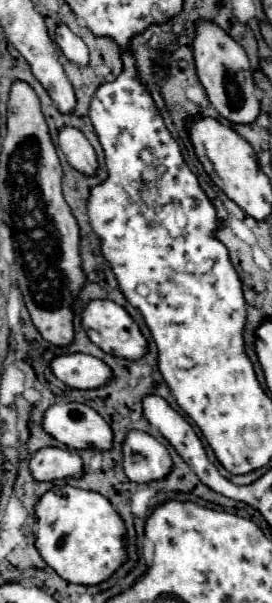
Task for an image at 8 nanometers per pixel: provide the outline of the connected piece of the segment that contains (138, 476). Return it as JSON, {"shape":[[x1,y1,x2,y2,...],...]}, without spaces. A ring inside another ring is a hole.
{"shape":[[131,431,123,441,123,469,131,481,149,483,171,471,171,457,149,433]]}

